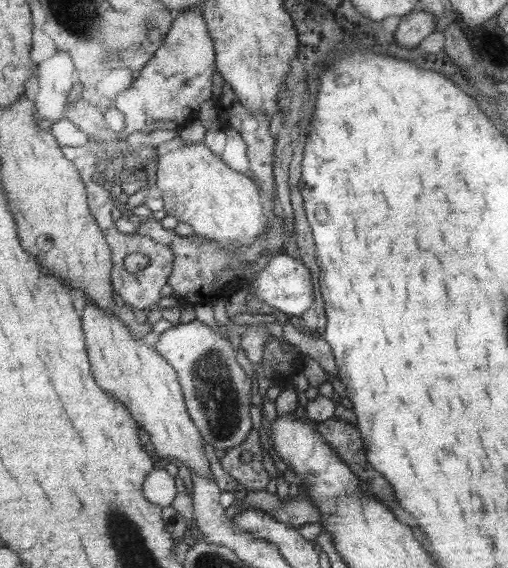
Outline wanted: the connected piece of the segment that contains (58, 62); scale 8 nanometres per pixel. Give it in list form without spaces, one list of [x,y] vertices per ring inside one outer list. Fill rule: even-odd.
[[[56,52],[45,61],[42,61],[38,71],[39,91],[34,101],[37,107],[37,117],[49,120],[52,125],[64,117],[63,109],[67,102],[68,91],[73,81],[76,80],[75,69],[71,58],[66,53]]]

